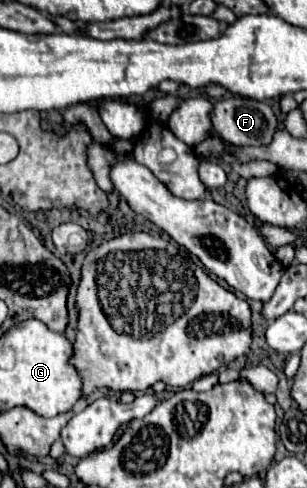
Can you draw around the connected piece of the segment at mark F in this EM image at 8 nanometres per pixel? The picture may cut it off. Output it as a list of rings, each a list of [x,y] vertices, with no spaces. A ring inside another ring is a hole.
[[[230,97],[214,103],[214,131],[232,145],[268,145],[278,129],[270,105],[246,97]]]

